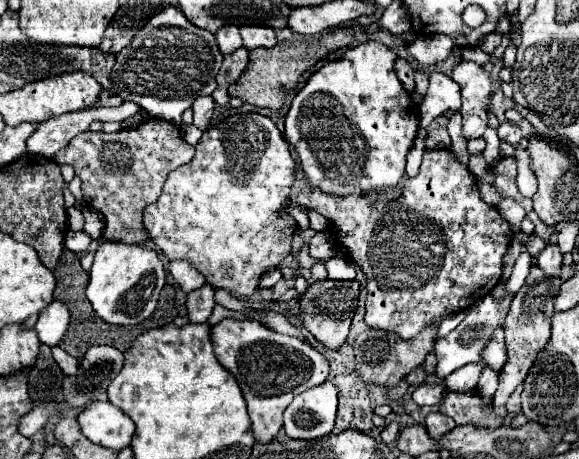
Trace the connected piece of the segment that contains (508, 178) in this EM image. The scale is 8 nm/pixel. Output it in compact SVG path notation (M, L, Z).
M502 158L494 168L492 168L494 176L496 176L496 190L508 198L514 198L518 200L526 212L532 210L532 200L524 198L520 192L518 192L518 186L516 186L516 160L514 158Z

